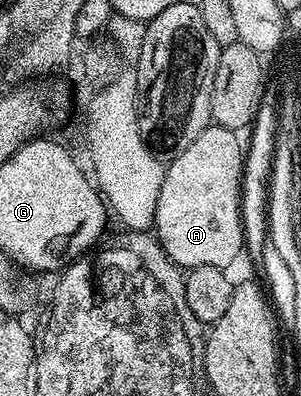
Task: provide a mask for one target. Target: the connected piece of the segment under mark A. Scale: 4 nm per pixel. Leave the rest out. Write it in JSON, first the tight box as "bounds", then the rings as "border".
{"bounds":[153,125,245,269],"border":[[[210,125],[203,129],[203,133],[199,133],[199,137],[195,137],[195,141],[191,141],[191,145],[187,145],[187,149],[183,149],[172,159],[168,160],[165,176],[163,177],[163,185],[159,189],[159,201],[155,205],[155,217],[153,218],[153,227],[157,235],[161,238],[161,247],[181,266],[181,269],[190,267],[198,267],[199,265],[215,265],[216,267],[232,268],[231,265],[240,255],[243,255],[243,244],[245,241],[244,229],[241,219],[241,188],[242,188],[242,172],[243,172],[243,139],[238,132]]]}

